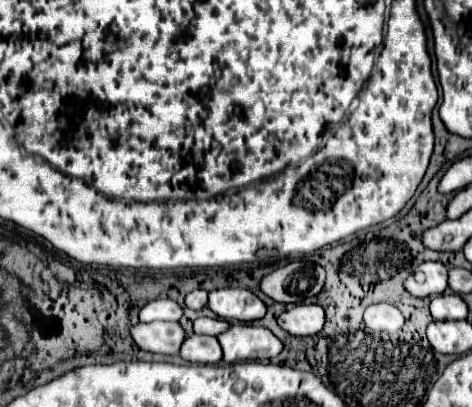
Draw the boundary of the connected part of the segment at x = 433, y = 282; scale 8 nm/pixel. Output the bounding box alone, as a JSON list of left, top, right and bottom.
[405,261,447,297]

